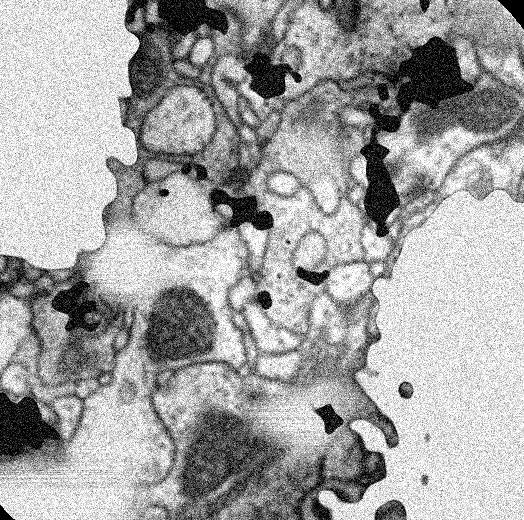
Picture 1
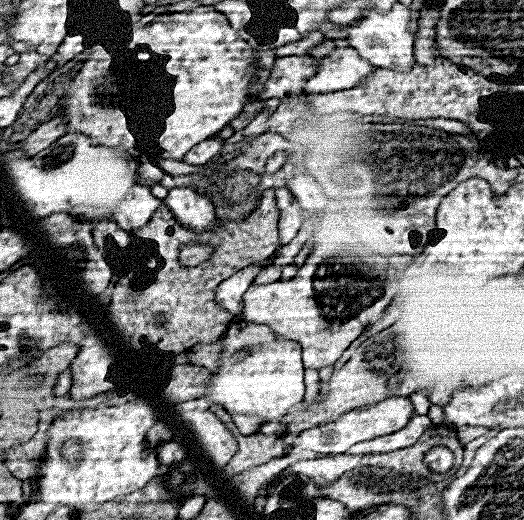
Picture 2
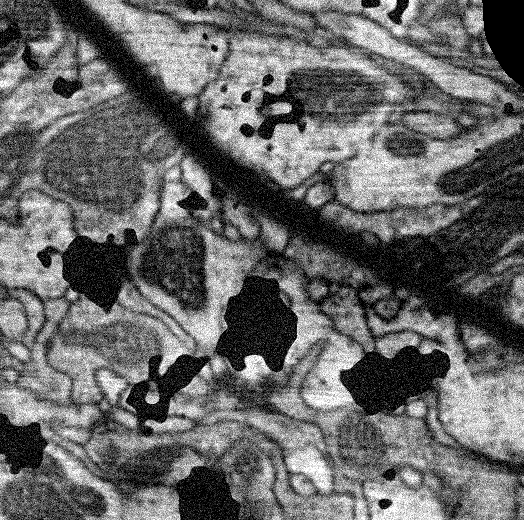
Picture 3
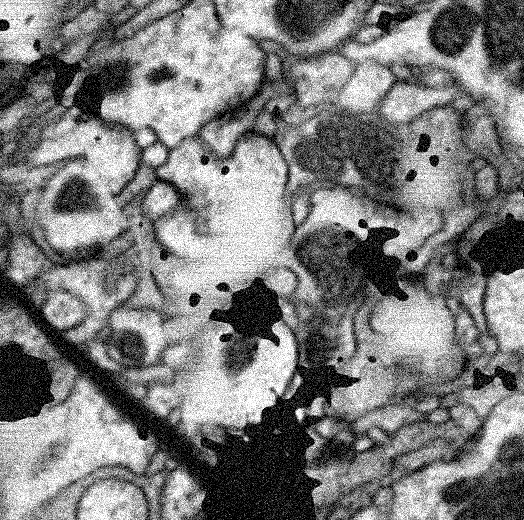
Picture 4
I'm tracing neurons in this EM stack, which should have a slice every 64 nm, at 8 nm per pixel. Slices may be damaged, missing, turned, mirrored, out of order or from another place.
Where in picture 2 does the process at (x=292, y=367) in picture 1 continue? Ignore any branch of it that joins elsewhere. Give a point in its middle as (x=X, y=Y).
(x=309, y=191)

